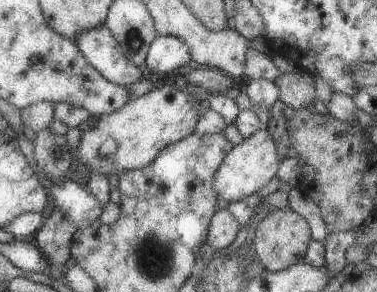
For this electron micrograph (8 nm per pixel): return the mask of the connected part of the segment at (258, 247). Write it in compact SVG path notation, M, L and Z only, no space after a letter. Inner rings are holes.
M290 207L272 209L257 223L253 236L253 251L264 270L283 270L304 263L305 251L310 243L307 221L294 213Z

